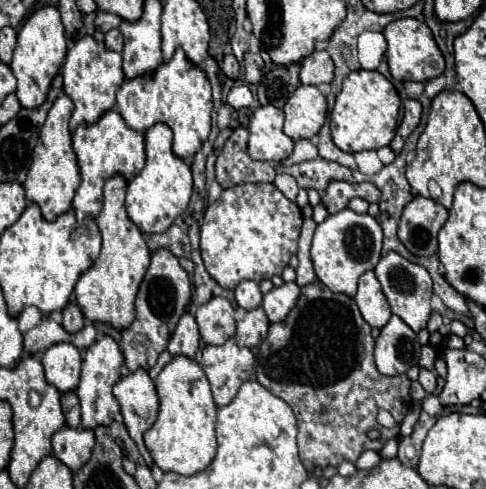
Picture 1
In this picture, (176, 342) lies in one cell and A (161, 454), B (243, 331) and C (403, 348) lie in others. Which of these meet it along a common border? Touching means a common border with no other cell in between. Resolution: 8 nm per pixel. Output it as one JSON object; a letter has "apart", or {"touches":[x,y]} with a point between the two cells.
{"A":{"touches":[185,355]},"B":"apart","C":"apart"}

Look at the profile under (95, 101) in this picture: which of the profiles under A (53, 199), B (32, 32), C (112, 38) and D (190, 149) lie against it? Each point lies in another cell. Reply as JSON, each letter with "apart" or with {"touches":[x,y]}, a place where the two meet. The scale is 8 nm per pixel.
{"A":{"touches":[72,109]},"B":{"touches":[65,57]},"C":{"touches":[110,49]},"D":{"touches":[116,91]}}

